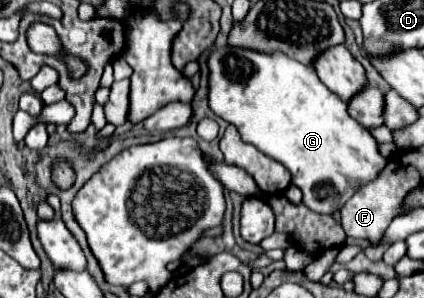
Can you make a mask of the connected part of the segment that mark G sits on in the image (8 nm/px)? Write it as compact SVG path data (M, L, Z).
M236 47L212 49L210 65L210 109L224 121L236 125L246 143L252 143L268 157L274 157L292 173L292 183L302 191L306 207L316 213L338 211L360 185L378 179L388 159L380 153L378 141L348 113L348 105L334 95L316 75L314 69L282 55L266 55Z

